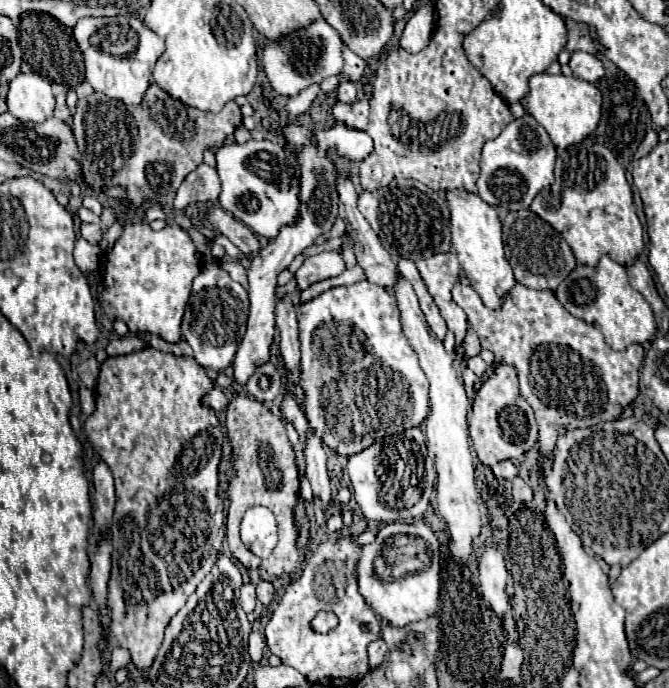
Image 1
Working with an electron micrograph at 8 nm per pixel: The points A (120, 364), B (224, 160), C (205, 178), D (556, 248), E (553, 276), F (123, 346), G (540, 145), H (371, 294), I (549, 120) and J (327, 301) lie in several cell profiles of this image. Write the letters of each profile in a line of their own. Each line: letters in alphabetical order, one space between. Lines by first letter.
A
B
C
D E
F
G
H J
I

